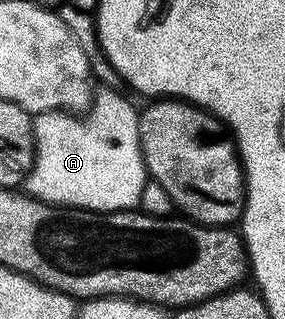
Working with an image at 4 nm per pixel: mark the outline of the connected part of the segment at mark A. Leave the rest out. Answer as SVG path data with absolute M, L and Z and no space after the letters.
M101 93L96 94L92 109L89 110L84 119L78 119L64 111L60 113L38 113L33 122L35 139L37 140L37 158L33 164L33 172L29 174L27 182L28 196L34 197L37 201L42 201L54 207L64 207L74 211L84 211L86 213L128 213L136 210L141 203L141 196L147 184L147 170L145 168L145 156L141 150L141 113L127 98L121 93Z

